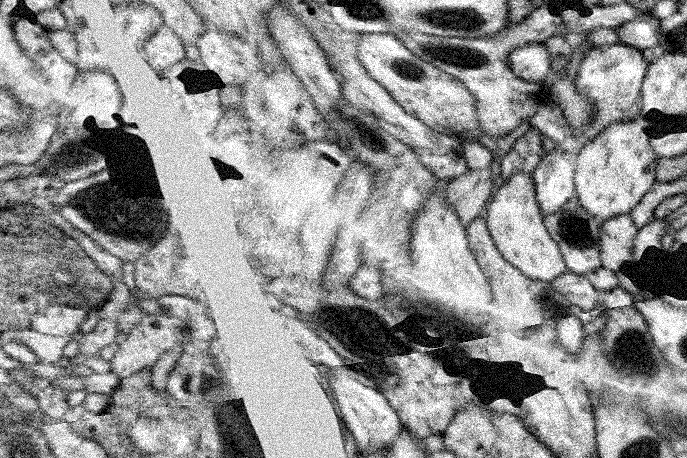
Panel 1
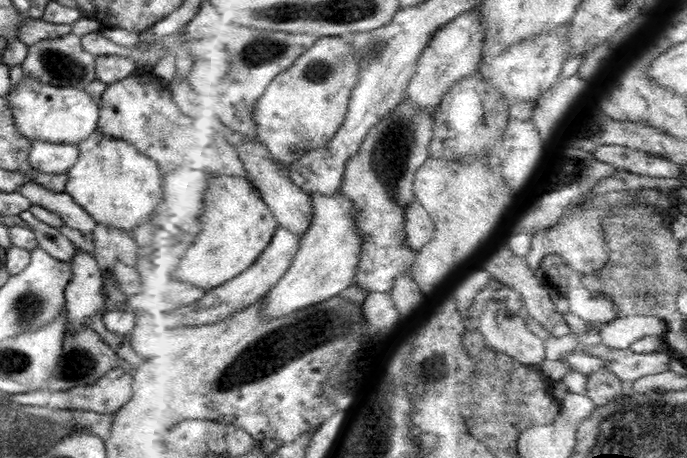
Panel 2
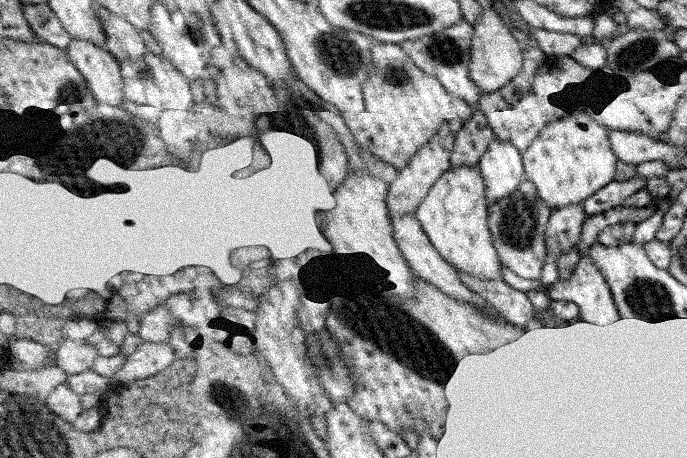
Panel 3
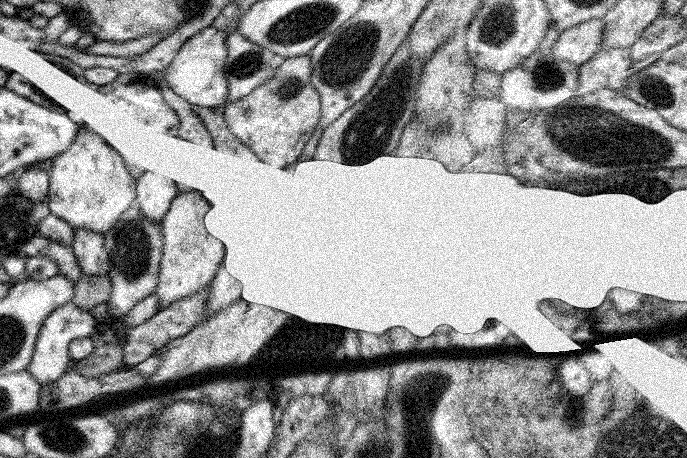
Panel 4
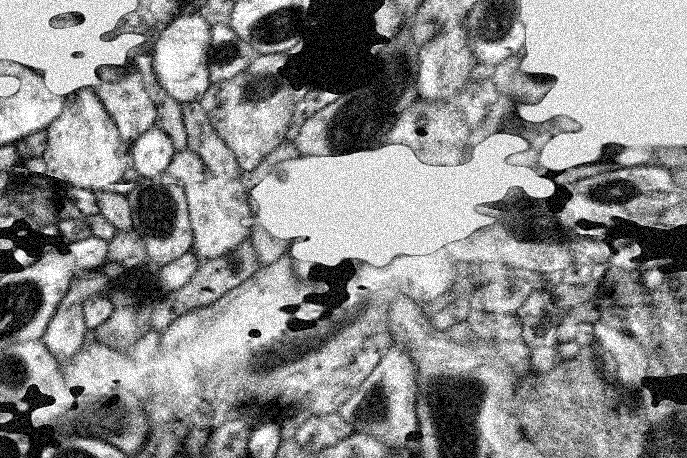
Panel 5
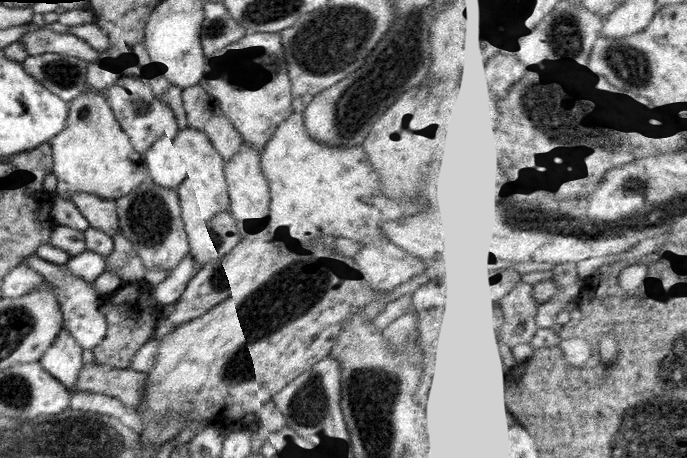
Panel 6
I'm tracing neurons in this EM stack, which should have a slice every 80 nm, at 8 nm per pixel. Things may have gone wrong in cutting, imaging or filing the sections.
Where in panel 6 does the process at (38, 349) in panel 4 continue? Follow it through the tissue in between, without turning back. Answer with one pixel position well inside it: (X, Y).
(63, 361)

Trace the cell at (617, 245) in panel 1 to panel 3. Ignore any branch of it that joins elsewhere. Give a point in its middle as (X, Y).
(562, 233)

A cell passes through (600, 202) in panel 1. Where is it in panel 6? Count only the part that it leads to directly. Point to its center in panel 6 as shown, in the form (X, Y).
(94, 156)

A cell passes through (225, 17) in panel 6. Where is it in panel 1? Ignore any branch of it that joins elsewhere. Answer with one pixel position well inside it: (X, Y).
(504, 101)

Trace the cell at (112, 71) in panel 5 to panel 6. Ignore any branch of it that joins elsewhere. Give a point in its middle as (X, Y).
(138, 113)

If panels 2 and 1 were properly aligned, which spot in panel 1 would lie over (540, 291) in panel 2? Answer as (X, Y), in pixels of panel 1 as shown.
(115, 313)

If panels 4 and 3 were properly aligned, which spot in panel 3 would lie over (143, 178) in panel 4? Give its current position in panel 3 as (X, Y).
(514, 145)

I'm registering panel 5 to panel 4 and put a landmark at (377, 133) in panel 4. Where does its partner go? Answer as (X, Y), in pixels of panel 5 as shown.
(366, 126)

